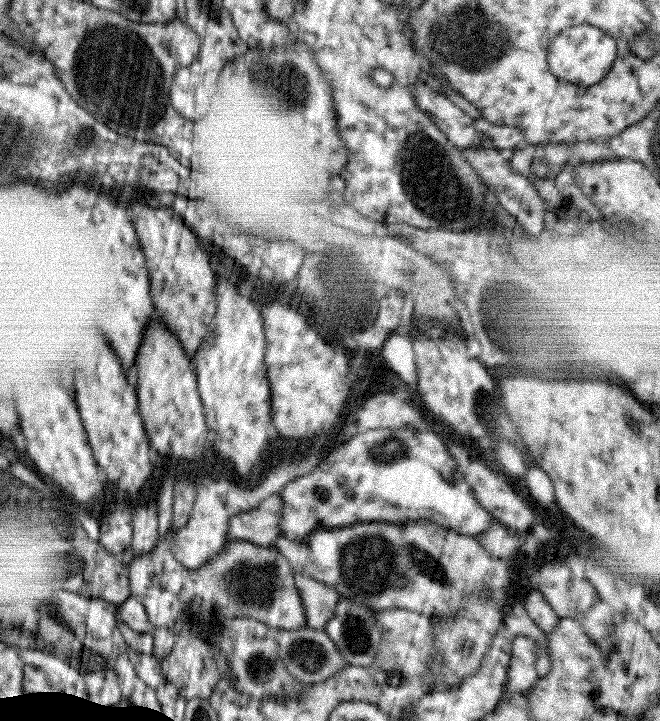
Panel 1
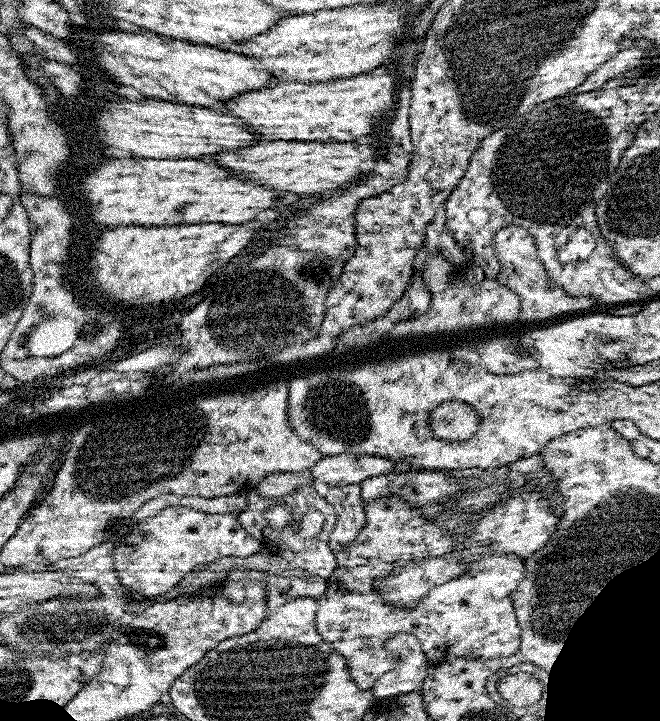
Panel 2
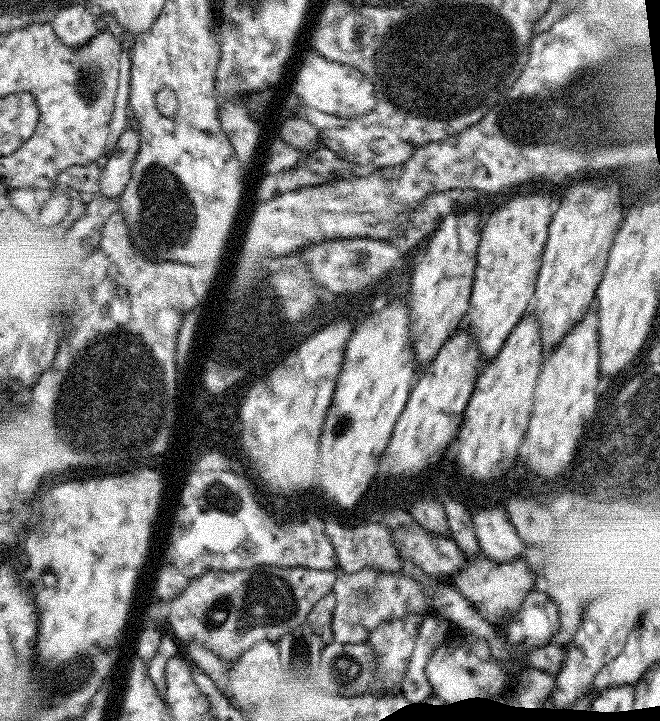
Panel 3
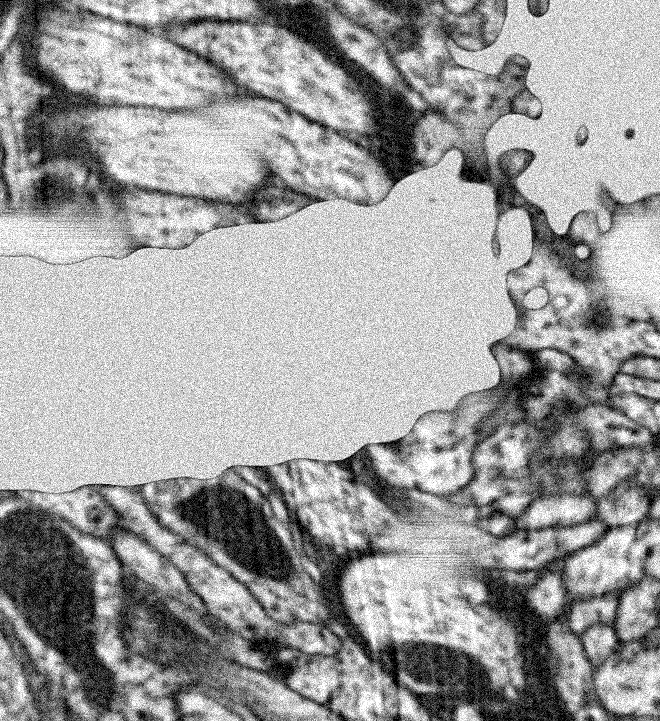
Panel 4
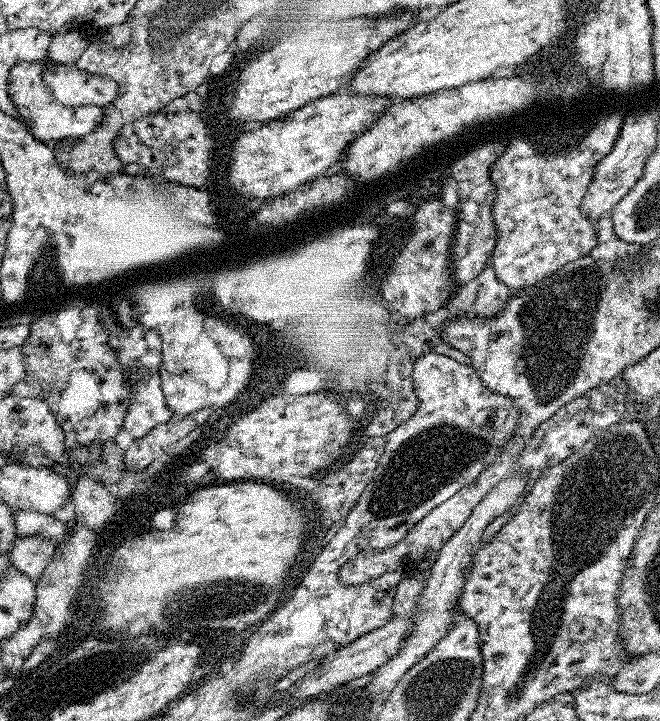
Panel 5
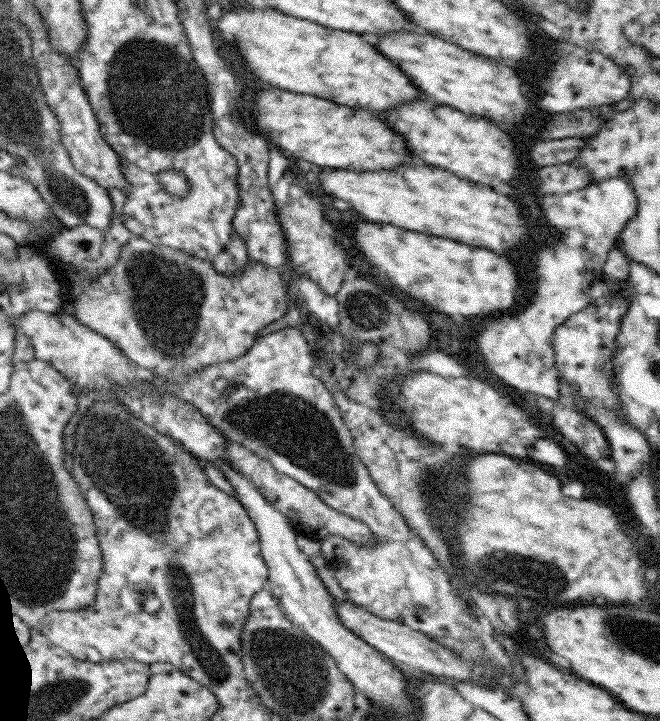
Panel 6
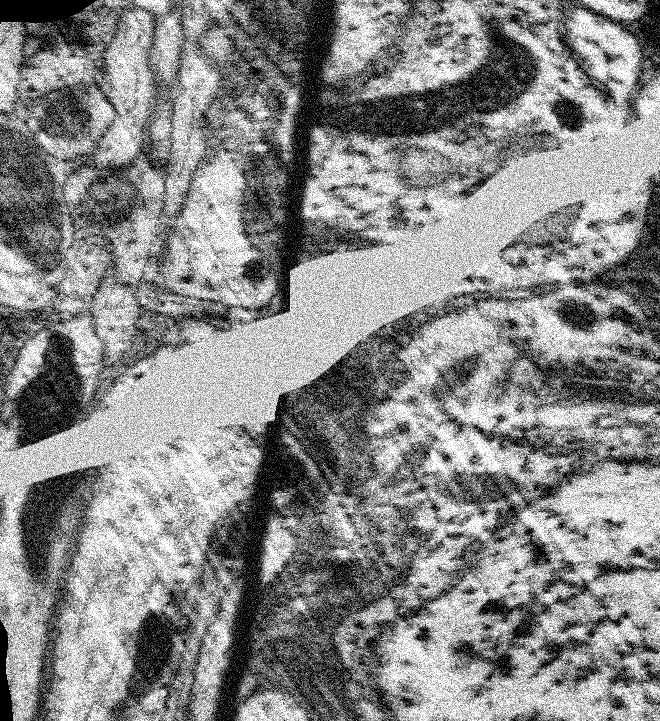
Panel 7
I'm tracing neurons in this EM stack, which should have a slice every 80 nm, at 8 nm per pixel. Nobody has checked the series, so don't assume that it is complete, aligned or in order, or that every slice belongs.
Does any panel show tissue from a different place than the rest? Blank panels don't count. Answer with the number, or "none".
7

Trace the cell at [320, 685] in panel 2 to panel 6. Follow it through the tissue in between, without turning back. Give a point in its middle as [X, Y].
[296, 680]

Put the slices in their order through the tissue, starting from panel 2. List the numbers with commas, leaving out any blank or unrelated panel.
2, 3, 1, 6, 5, 4

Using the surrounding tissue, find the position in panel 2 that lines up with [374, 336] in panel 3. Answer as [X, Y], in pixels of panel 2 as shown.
[266, 208]

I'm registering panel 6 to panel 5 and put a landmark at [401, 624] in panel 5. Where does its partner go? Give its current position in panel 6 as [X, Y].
[321, 594]

